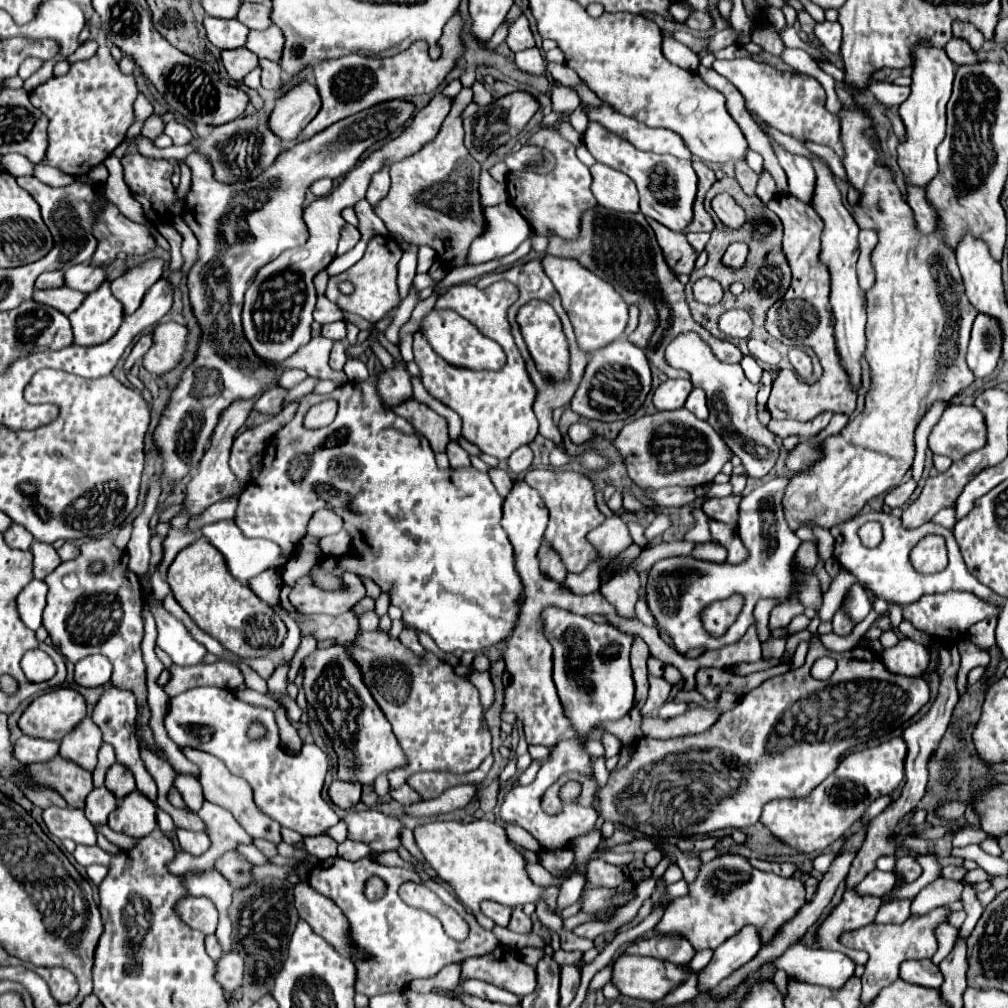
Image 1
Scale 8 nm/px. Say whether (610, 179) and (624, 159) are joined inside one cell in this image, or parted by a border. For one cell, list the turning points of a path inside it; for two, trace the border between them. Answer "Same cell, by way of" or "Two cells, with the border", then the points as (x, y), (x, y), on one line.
Two cells, with the border (597, 161), (606, 164), (606, 166), (614, 170), (623, 172), (633, 180), (639, 192), (639, 211)

